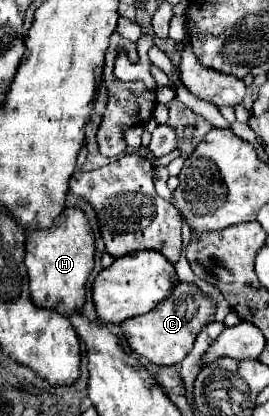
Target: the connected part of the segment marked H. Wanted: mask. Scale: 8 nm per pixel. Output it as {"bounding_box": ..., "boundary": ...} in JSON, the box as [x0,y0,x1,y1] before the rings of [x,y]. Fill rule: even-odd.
{"bounding_box":[25,209,95,317],"boundary":[[[65,209],[49,231],[39,229],[29,233],[25,249],[25,267],[29,273],[29,289],[35,305],[43,309],[55,309],[65,317],[81,311],[85,305],[85,283],[93,271],[95,255],[93,233],[85,213],[79,209]]]}

